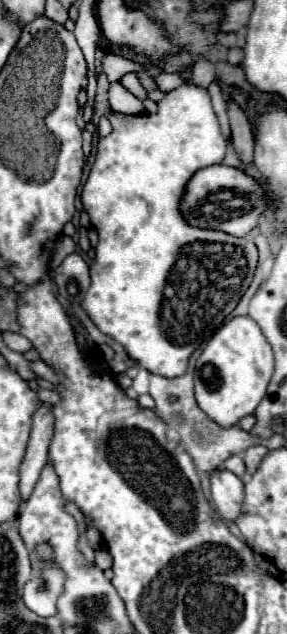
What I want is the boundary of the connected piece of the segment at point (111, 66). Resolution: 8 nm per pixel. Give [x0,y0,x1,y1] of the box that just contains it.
[104,55,144,81]

